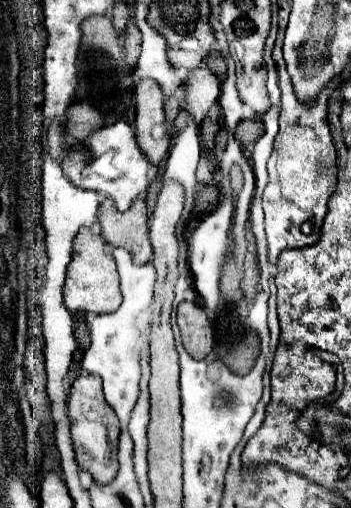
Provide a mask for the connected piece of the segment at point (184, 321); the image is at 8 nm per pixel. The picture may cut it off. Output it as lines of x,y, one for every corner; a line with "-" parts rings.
182,302
178,306
178,326
188,354
196,360
206,358
214,346
214,330
206,312
194,302

